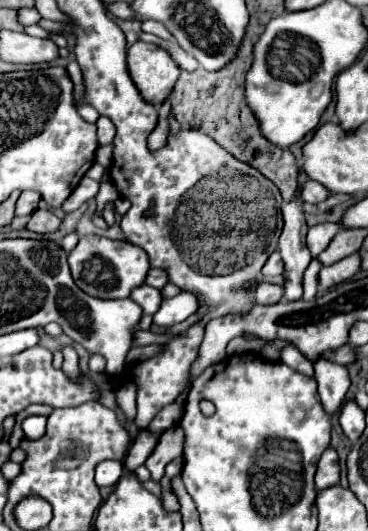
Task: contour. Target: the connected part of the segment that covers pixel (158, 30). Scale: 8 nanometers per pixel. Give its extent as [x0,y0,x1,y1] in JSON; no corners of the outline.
[142,20,174,40]

